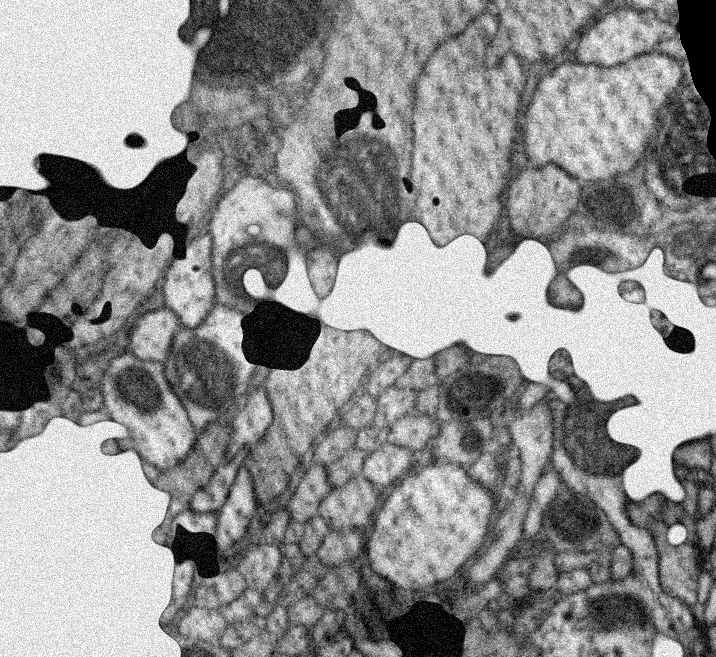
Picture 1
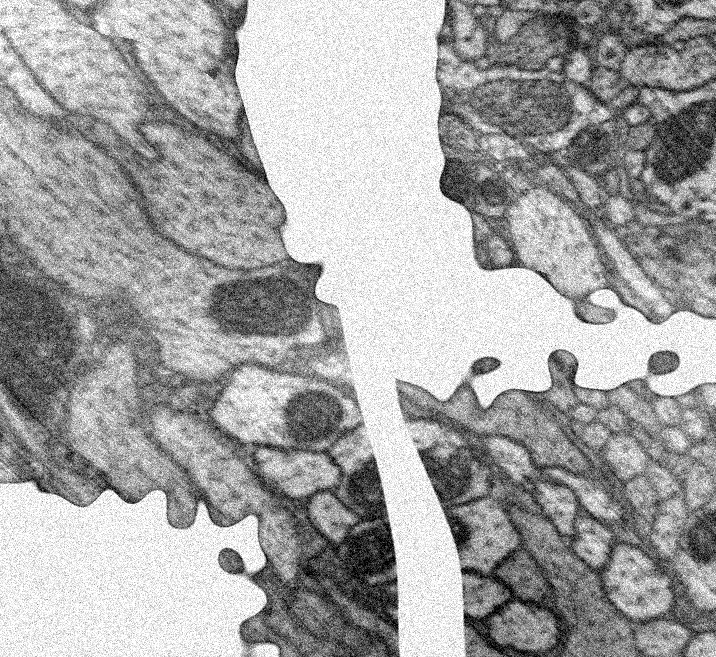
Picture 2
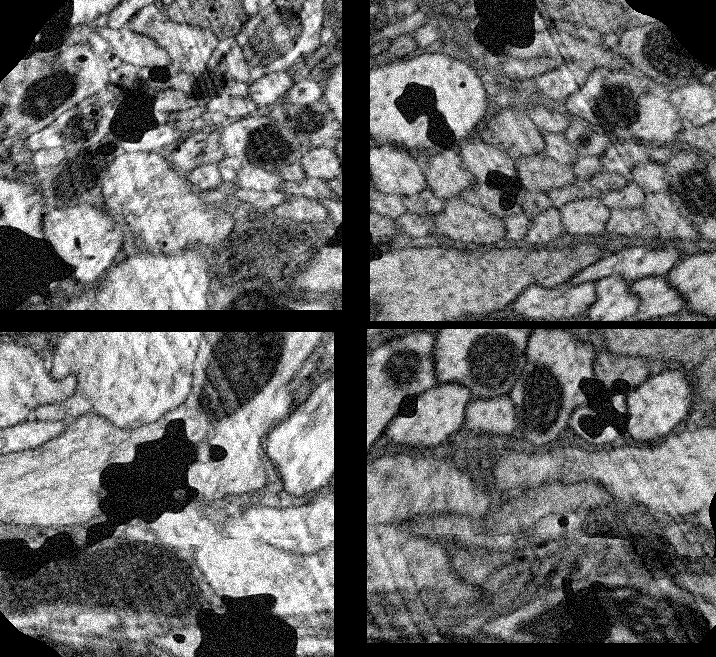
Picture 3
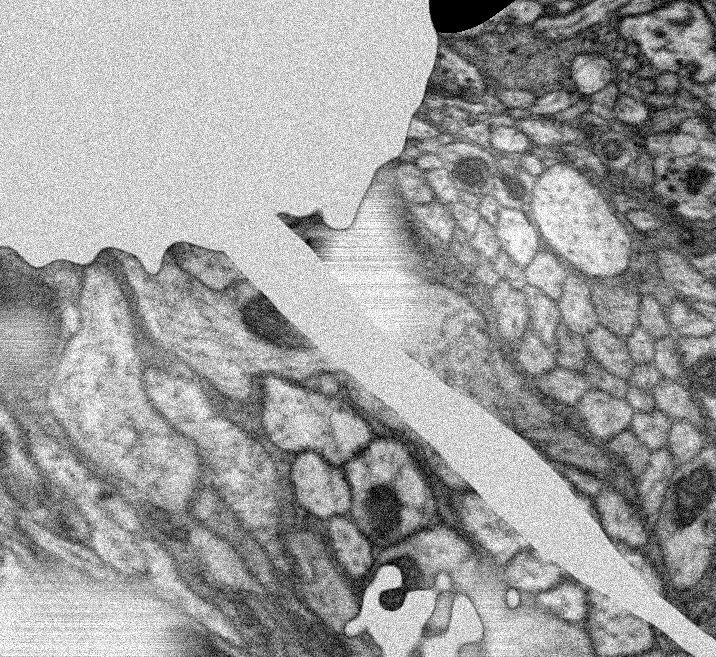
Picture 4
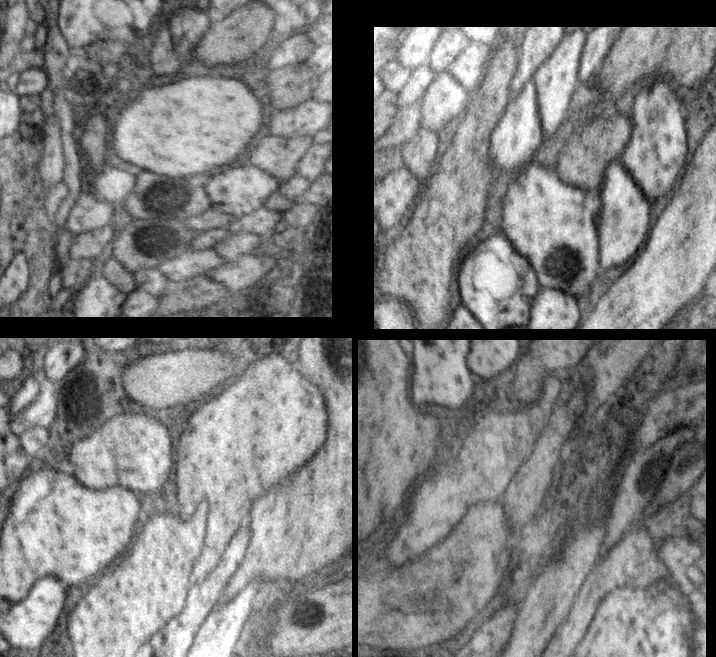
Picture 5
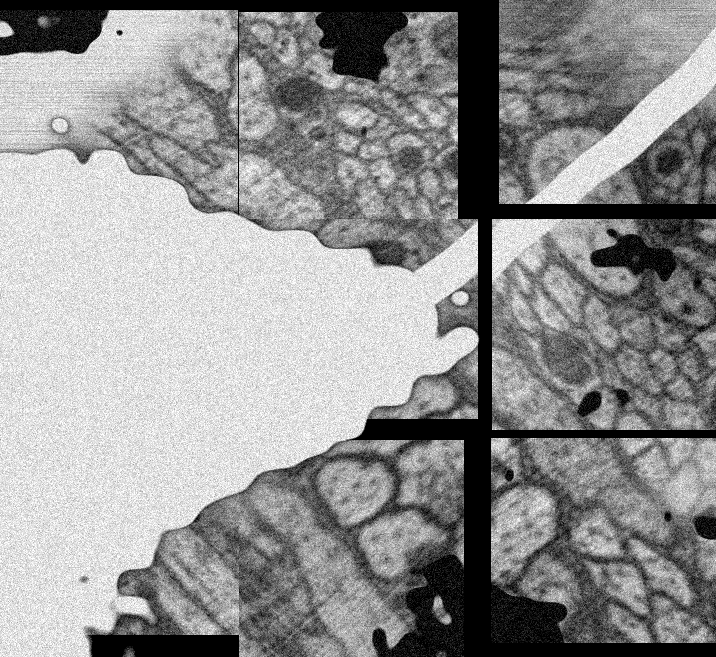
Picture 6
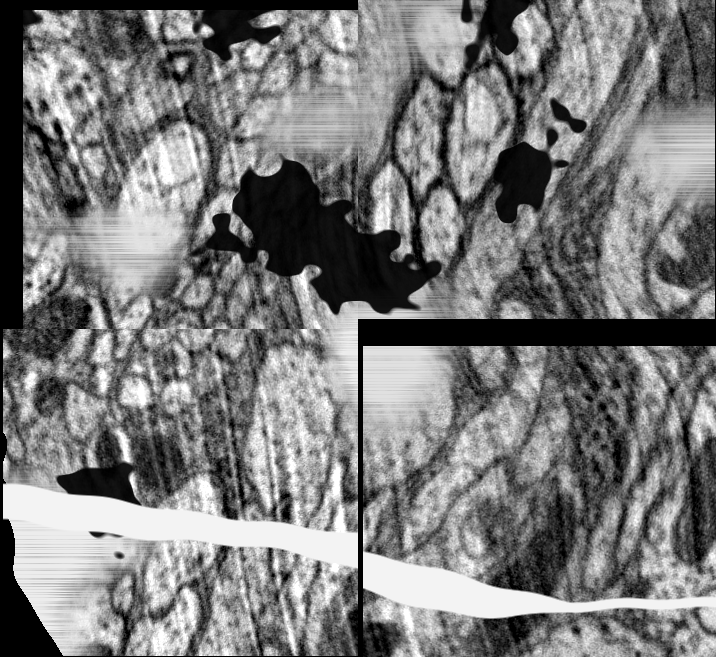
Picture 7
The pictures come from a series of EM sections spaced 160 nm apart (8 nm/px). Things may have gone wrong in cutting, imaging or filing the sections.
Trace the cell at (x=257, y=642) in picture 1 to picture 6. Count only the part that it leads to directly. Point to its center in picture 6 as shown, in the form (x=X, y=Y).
(x=712, y=457)

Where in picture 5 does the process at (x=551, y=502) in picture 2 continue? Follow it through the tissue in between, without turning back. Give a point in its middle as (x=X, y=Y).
(x=556, y=81)

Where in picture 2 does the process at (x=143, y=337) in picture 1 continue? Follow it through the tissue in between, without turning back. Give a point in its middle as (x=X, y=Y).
(x=329, y=517)

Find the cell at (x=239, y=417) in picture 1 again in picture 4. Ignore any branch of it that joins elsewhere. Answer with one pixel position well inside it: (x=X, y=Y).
(x=504, y=539)

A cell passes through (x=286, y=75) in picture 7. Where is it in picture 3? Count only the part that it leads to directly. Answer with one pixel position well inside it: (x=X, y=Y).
(x=543, y=172)

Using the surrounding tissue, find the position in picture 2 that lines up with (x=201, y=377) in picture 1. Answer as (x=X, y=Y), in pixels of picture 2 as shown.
(x=375, y=488)

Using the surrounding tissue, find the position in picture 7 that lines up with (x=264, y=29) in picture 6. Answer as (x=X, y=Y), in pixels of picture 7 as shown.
(x=125, y=595)

